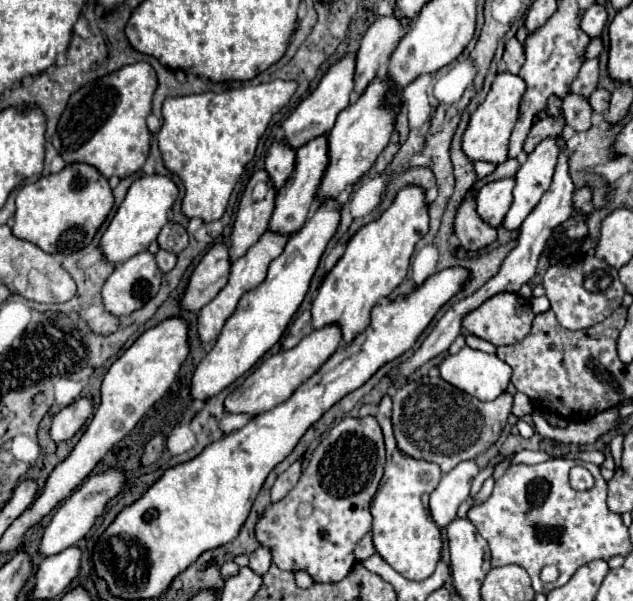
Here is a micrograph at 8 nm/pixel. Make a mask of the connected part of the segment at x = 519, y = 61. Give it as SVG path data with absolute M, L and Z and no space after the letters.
M510 38L506 42L506 50L504 56L498 64L498 72L510 72L510 74L518 74L518 70L524 64L524 48L516 38Z

